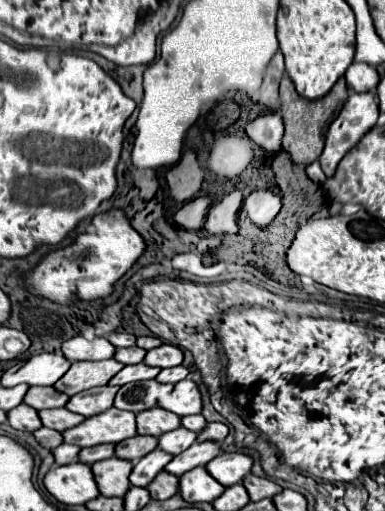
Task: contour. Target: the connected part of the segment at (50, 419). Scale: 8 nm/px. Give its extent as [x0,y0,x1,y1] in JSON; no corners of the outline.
[39,407,85,433]

